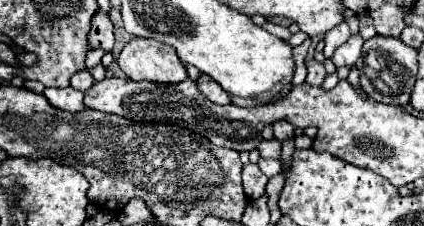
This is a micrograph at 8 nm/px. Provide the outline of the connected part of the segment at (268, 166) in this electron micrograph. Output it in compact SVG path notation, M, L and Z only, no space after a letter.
M259 159L259 169L267 175L267 177L273 177L281 171L281 161L279 159Z

